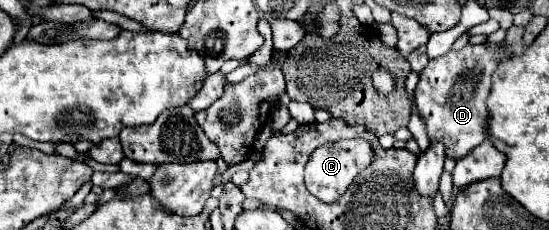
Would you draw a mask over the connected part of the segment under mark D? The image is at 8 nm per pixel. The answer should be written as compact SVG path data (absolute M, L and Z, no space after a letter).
M511 25L505 39L509 47L489 51L483 45L467 45L461 51L449 51L443 57L431 59L427 67L421 71L419 83L415 89L415 105L427 127L429 141L443 143L447 157L457 161L485 141L487 137L485 125L489 115L489 111L485 109L485 97L489 95L489 89L491 89L491 75L503 57L509 59L525 51L521 41L523 33L525 33L525 27Z

